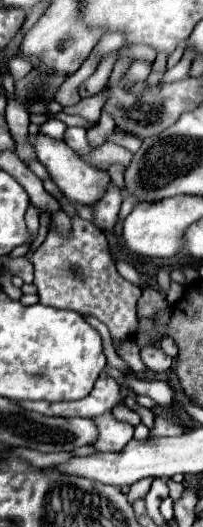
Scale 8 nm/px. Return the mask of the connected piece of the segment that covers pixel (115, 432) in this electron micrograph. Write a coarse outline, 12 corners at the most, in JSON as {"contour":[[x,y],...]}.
{"contour":[[113,414],[95,418],[101,452],[123,450],[133,438],[133,426]]}

